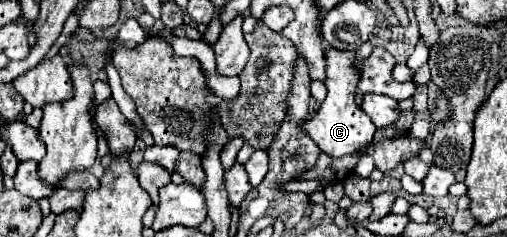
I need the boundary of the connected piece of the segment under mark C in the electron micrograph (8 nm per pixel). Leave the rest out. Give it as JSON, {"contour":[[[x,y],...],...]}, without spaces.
{"contour":[[[365,42],[357,52],[343,52],[343,50],[327,50],[327,98],[317,110],[317,114],[309,120],[303,120],[301,128],[311,136],[311,140],[319,146],[319,150],[331,158],[343,158],[353,154],[361,144],[371,142],[375,134],[375,126],[367,114],[361,112],[355,104],[355,90],[359,82],[359,70],[355,70],[353,62],[359,58],[367,58],[371,54],[371,42]]]}

